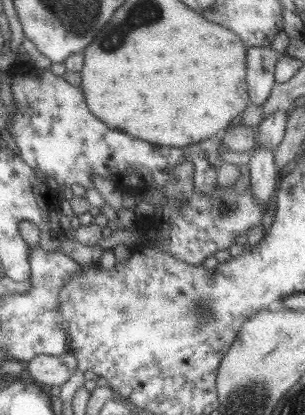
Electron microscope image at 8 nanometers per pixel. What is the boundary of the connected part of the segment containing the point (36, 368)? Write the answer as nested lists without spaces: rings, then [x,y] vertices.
[[[36,355],[26,364],[31,381],[40,382],[44,388],[60,386],[71,375],[62,361],[62,356]]]

